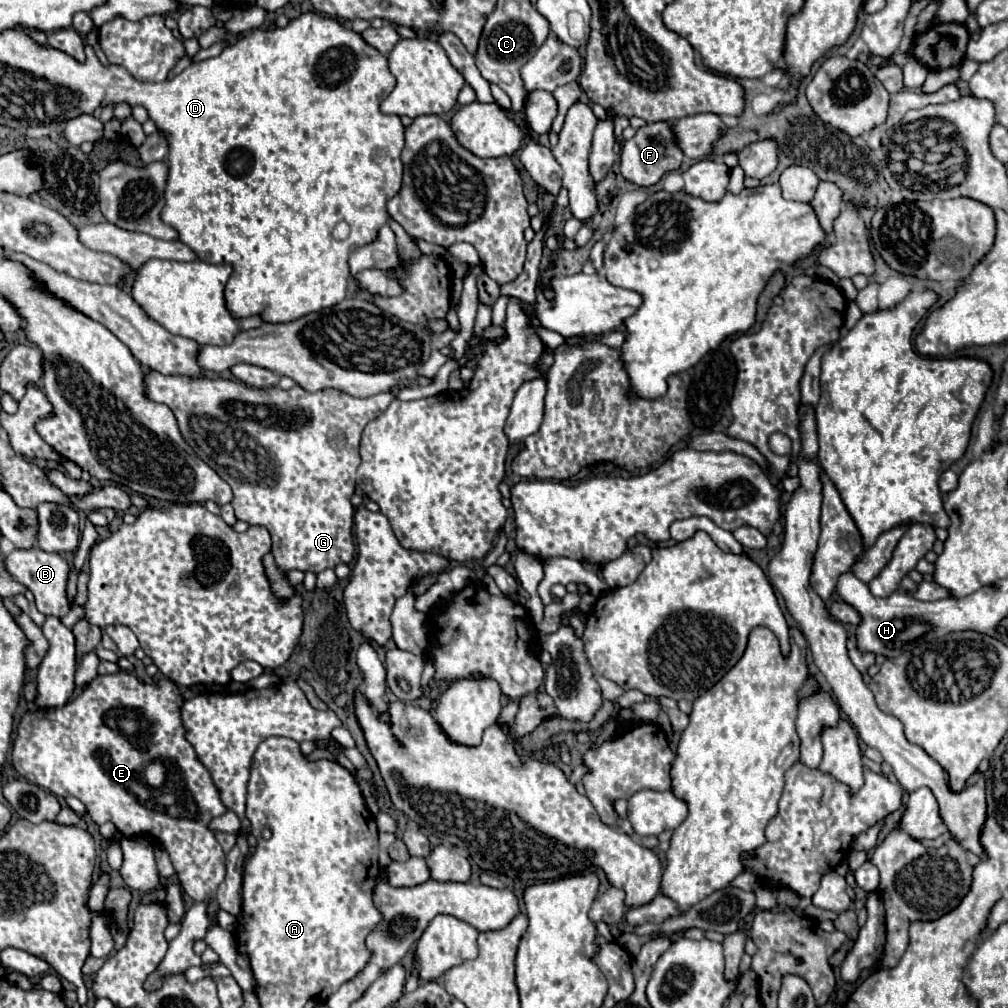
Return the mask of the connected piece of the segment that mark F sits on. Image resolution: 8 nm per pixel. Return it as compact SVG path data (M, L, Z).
M658 121L648 123L636 131L636 135L624 143L622 159L620 159L620 173L626 181L632 181L638 187L652 187L656 185L664 173L676 171L682 165L682 151L678 149L674 135L670 131L670 123Z

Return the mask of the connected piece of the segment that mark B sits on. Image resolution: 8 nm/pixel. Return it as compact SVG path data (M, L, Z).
M32 547L28 551L14 549L12 553L6 555L4 563L6 563L8 573L34 593L36 607L38 607L40 613L64 617L70 611L70 605L68 605L68 599L66 599L66 579L68 579L68 573L70 573L70 565L60 553L46 553L38 547Z

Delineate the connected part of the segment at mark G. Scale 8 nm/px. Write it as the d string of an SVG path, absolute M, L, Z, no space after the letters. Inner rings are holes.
M148 371L144 375L144 385L150 401L160 401L170 407L184 441L194 453L232 487L236 517L250 525L264 525L270 531L272 555L284 573L292 569L320 573L352 561L354 507L350 497L356 487L356 469L360 465L360 433L368 421L384 413L394 399L390 391L360 399L338 389L324 389L318 393L308 393L298 385L290 391L278 387L254 389L246 383L222 377L192 379L184 375L162 375L158 371Z

